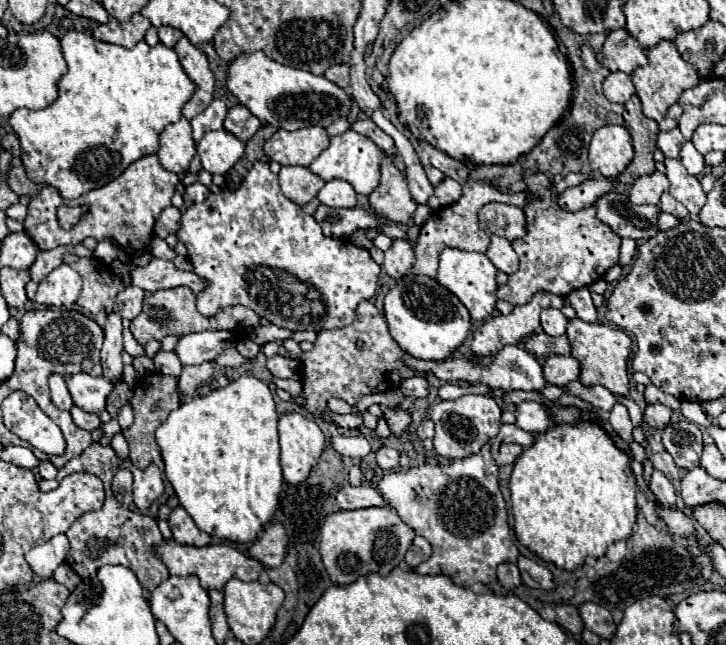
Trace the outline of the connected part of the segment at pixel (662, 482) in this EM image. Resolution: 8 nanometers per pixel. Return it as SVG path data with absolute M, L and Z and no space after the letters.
M652 472L652 478L650 478L650 490L656 494L658 502L664 504L664 506L676 506L676 490L672 486L672 482L662 474L662 472Z

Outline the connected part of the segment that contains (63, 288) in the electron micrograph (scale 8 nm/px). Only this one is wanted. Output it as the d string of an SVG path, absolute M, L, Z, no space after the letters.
M68 264L58 266L52 270L40 284L34 296L34 302L44 306L56 306L56 308L68 308L72 306L82 290L82 280L76 270L72 270Z

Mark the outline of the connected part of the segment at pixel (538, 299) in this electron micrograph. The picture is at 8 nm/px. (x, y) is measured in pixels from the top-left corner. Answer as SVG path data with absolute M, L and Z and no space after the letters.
M540 292L528 304L516 306L508 316L500 314L500 316L490 316L488 320L484 320L484 324L474 332L474 340L472 340L474 356L478 356L478 358L494 356L496 352L500 352L500 348L504 348L508 344L520 344L524 338L536 334L540 330L540 312L548 306L562 308L564 306L562 296L556 296L556 294L550 294L550 292Z

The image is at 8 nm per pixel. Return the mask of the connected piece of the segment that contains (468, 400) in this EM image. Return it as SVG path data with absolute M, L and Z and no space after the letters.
M460 396L452 402L436 402L430 410L430 420L434 422L434 452L442 458L466 458L470 454L480 452L480 448L498 434L500 428L500 406L494 402L494 398L488 396Z

